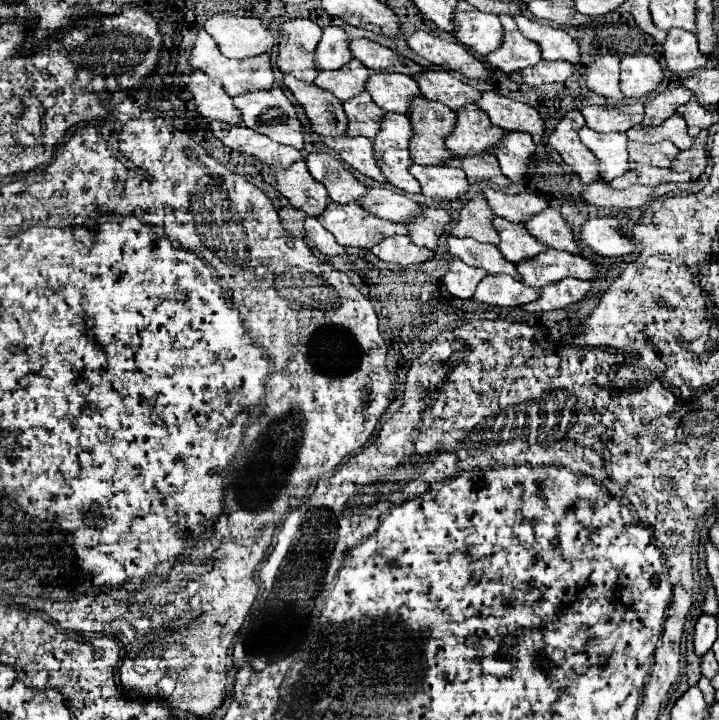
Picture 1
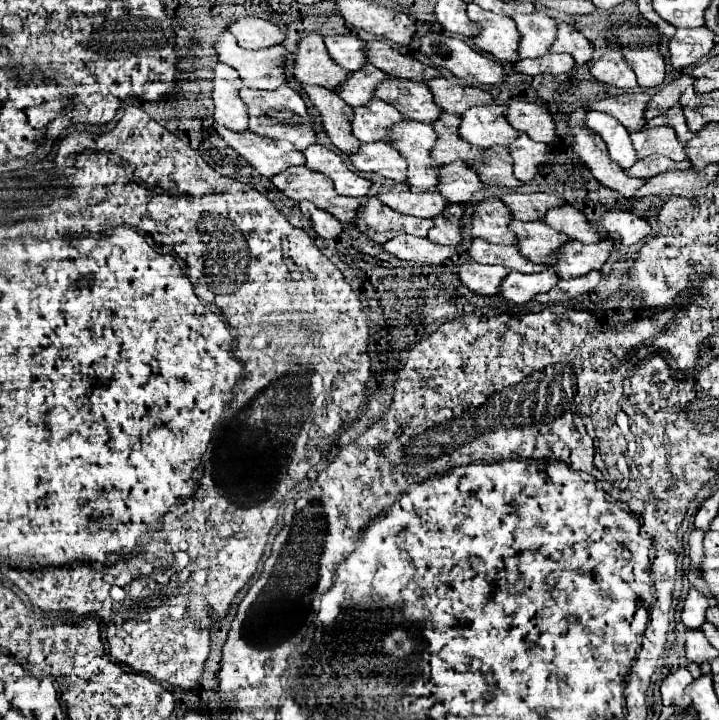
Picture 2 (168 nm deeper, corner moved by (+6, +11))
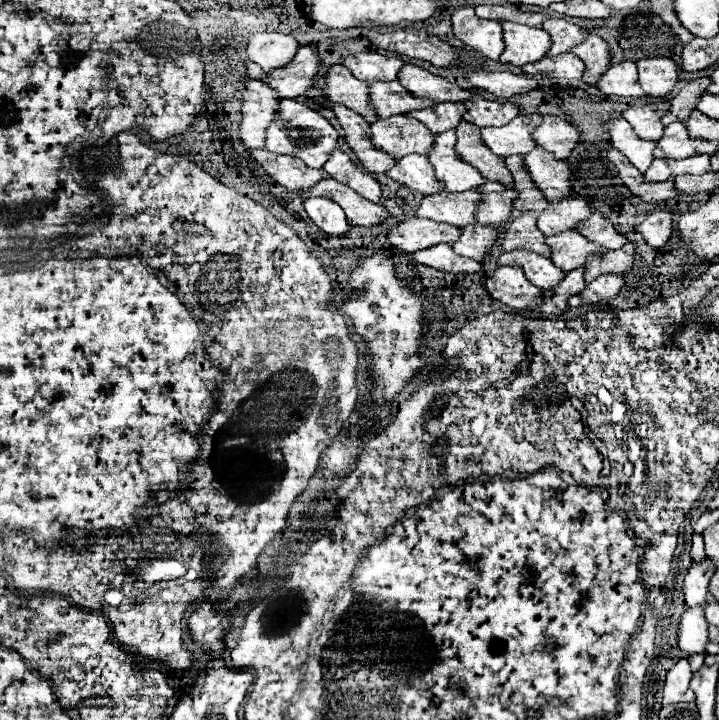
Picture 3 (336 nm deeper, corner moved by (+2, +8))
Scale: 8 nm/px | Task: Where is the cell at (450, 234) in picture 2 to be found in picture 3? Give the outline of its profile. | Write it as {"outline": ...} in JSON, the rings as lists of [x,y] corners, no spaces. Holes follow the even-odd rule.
{"outline":[[[468,224],[460,238],[452,244],[454,252],[478,262],[484,262],[486,254],[490,252],[492,244],[496,244],[498,228],[494,226],[482,226],[482,224]]]}

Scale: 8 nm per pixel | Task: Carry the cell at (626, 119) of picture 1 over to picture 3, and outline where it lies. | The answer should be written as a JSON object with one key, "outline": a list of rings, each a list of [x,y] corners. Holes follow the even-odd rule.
{"outline":[[[654,100],[648,104],[632,104],[628,110],[620,112],[624,120],[628,120],[636,132],[638,138],[642,140],[658,140],[664,132],[664,126],[660,124],[660,116],[668,110],[668,102],[664,100]]]}

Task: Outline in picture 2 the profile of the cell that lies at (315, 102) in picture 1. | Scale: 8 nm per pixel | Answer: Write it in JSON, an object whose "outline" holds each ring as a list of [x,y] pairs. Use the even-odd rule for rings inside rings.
{"outline":[[[304,85],[304,91],[308,93],[316,109],[322,113],[322,123],[330,141],[342,153],[356,153],[356,149],[360,149],[360,141],[352,137],[352,107],[344,105],[344,101],[336,97],[336,93],[324,87]]]}

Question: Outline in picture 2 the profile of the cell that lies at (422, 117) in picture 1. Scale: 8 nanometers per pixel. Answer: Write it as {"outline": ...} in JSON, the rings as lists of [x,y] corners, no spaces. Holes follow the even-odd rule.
{"outline":[[[442,111],[440,119],[432,125],[434,131],[438,133],[438,143],[432,149],[432,159],[448,165],[452,161],[480,161],[484,149],[476,149],[474,145],[468,145],[460,141],[458,127],[460,127],[460,115],[452,115]]]}

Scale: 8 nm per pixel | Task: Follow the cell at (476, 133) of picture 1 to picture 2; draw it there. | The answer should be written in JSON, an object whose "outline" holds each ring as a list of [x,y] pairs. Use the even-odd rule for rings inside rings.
{"outline":[[[494,103],[468,109],[462,115],[460,137],[482,149],[494,145],[510,145],[520,133],[508,125],[504,113],[508,113],[508,107]]]}

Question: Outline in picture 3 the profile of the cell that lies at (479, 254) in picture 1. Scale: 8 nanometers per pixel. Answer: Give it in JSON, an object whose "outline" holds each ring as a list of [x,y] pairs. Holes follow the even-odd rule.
{"outline":[[[528,250],[502,252],[498,256],[498,266],[518,266],[524,270],[526,278],[538,288],[552,288],[564,278],[564,270],[556,268],[550,258],[544,258]]]}

